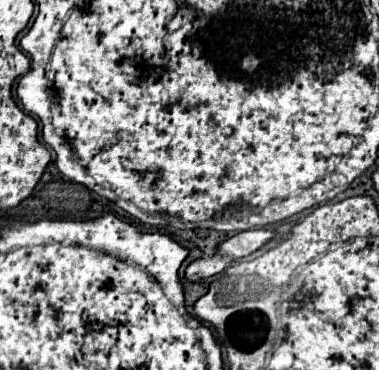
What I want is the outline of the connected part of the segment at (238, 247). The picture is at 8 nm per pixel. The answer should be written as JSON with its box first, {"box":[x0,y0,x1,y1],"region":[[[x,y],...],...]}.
{"box":[216,229,274,259],"region":[[[252,229],[252,231],[242,231],[238,235],[228,237],[226,241],[222,241],[216,247],[218,255],[224,257],[234,257],[234,259],[242,259],[246,255],[250,255],[252,251],[260,249],[264,243],[268,243],[272,239],[274,231],[272,229]]]}

